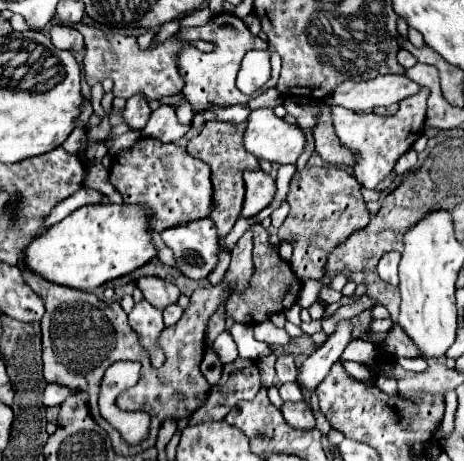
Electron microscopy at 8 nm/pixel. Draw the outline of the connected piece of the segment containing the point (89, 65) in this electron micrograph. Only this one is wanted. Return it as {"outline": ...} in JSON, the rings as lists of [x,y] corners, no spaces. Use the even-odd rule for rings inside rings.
{"outline":[[[78,23],[78,31],[84,35],[86,43],[86,55],[84,55],[84,77],[86,83],[92,87],[96,83],[102,83],[106,77],[114,81],[114,97],[130,99],[134,93],[144,93],[148,101],[178,95],[182,89],[182,79],[176,69],[176,53],[180,49],[180,43],[170,37],[168,41],[160,43],[154,49],[140,51],[136,45],[136,37],[120,35],[120,33],[106,33],[98,27]]]}

